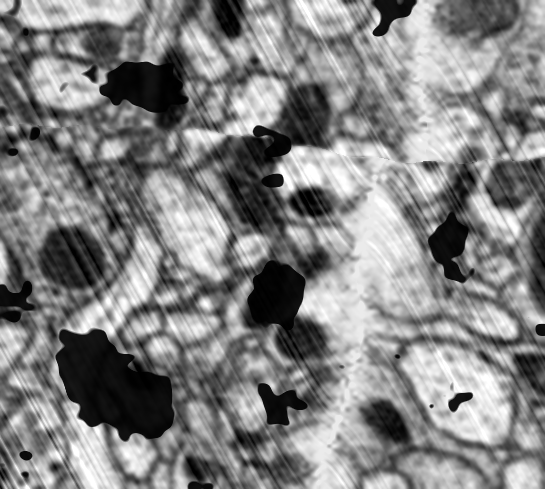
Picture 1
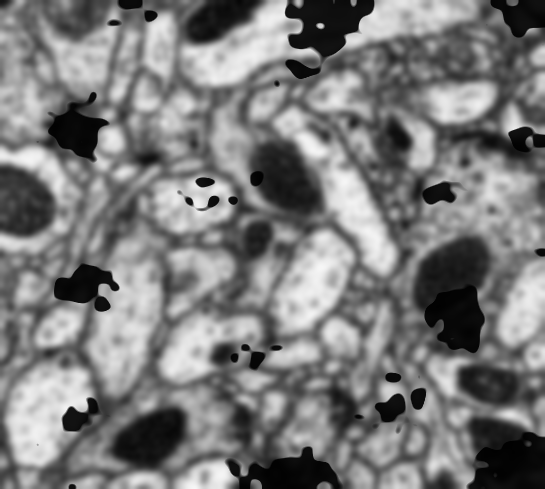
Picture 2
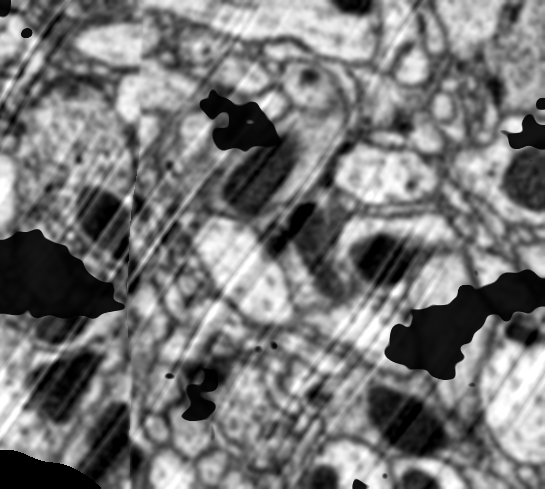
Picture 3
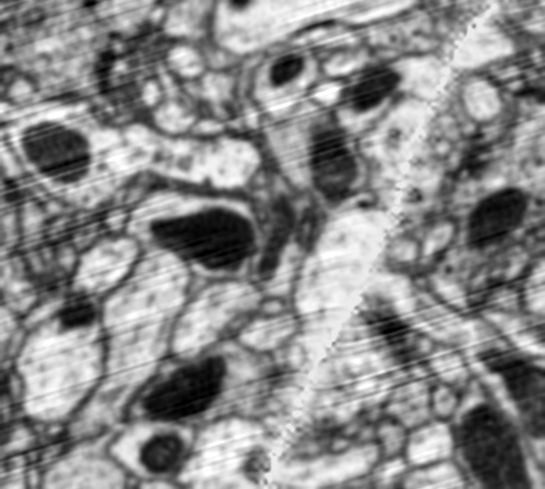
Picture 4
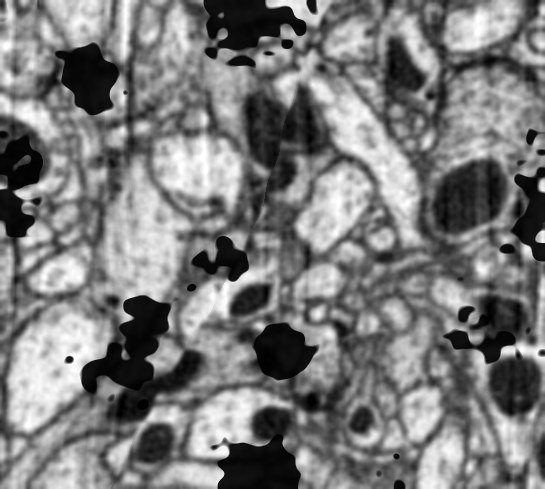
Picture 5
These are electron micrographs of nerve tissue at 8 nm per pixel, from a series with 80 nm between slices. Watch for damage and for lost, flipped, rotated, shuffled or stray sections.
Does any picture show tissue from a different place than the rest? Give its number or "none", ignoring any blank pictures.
none

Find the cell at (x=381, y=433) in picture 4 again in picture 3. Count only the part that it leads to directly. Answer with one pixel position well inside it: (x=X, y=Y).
(x=213, y=463)

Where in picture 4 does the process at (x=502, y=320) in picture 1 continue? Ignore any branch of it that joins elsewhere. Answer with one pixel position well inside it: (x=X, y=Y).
(x=111, y=259)

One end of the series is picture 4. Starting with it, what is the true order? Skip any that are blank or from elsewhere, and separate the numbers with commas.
4, 3, 2, 5, 1

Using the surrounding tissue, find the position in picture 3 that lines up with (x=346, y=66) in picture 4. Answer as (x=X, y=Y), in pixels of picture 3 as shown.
(x=259, y=84)

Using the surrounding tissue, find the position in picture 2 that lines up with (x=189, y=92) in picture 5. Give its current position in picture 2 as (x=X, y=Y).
(x=190, y=141)

